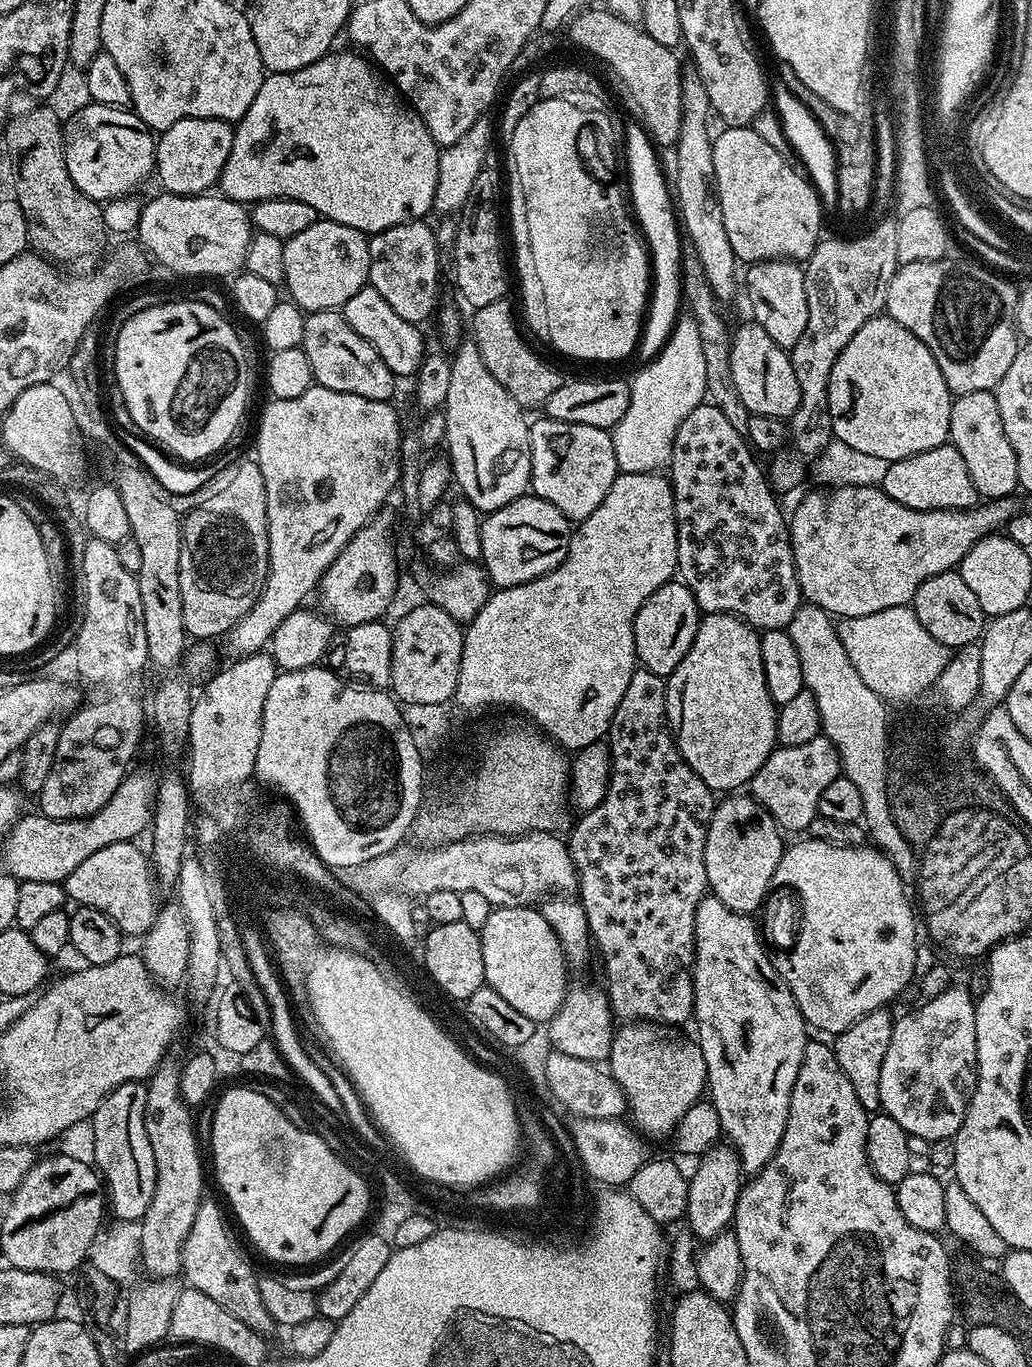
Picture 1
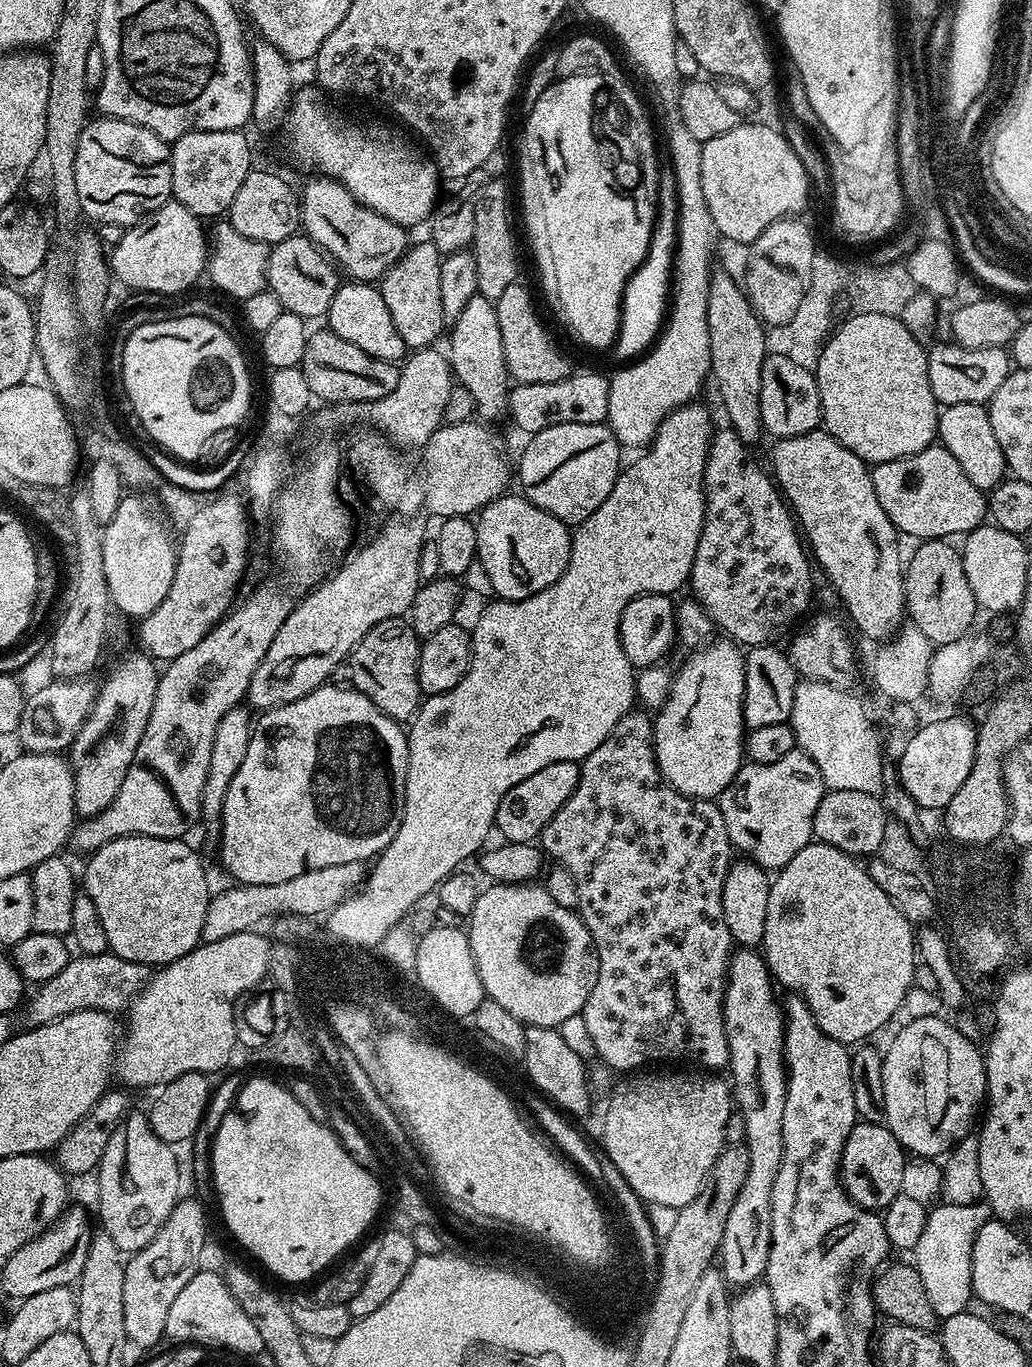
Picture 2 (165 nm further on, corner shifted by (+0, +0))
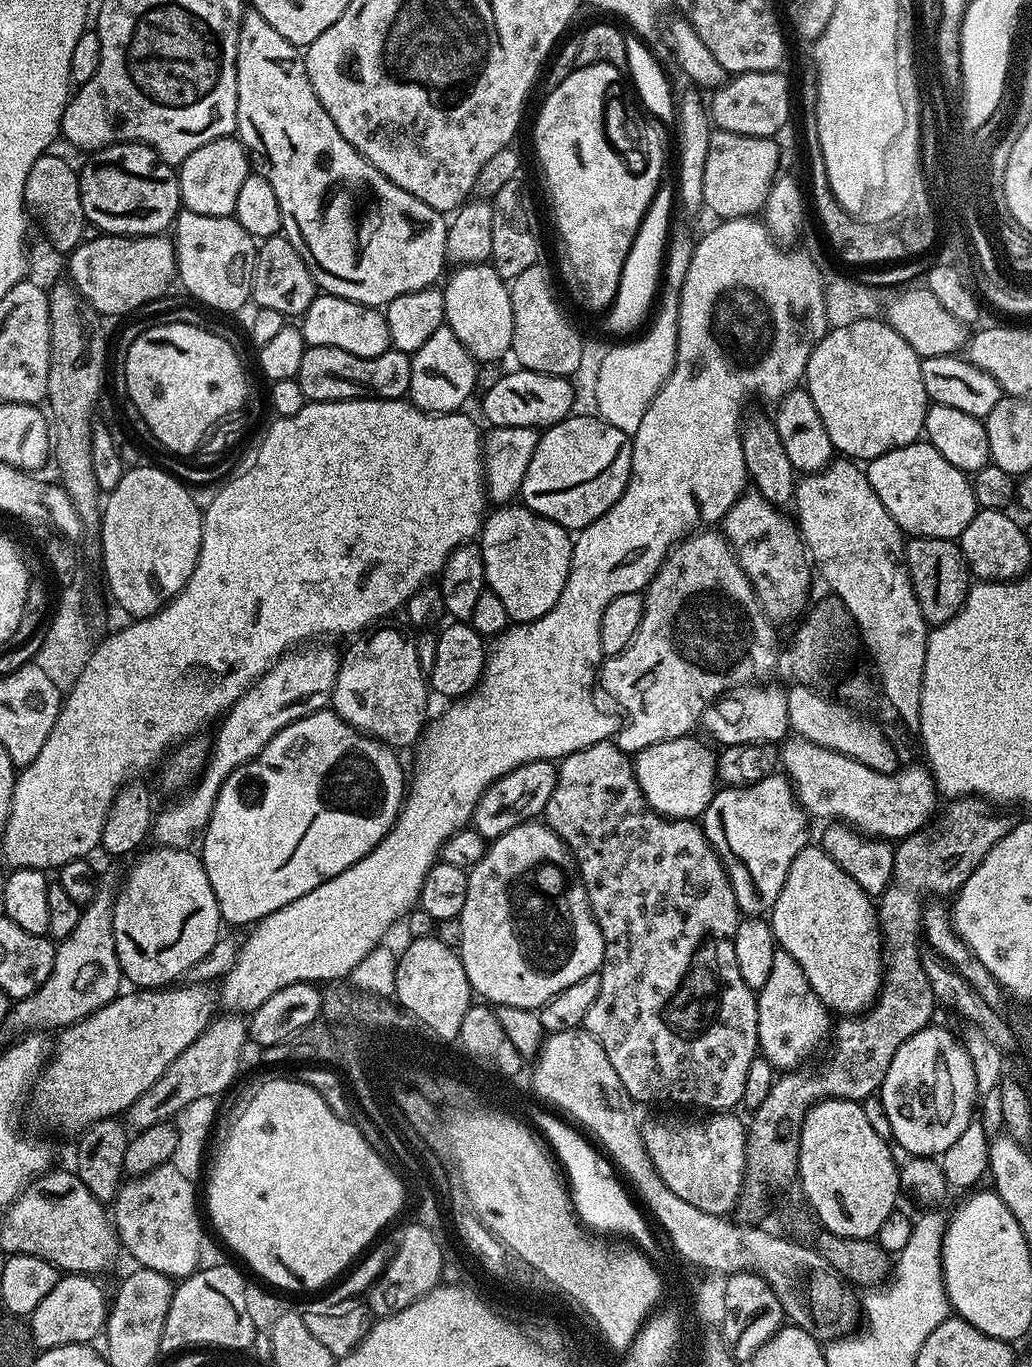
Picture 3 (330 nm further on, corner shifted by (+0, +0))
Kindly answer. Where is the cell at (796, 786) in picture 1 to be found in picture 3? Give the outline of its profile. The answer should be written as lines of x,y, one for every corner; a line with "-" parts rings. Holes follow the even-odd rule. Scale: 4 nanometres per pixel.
773,774
745,788
724,786
712,797
710,806
702,817
702,827
712,848
720,855
720,861
728,875
730,886
734,890
736,905
748,918
760,918
771,913
778,894
782,894
782,882
790,870
790,862
798,858
803,848
809,847
808,823
810,817
803,806
796,801
796,792
792,782
783,774

